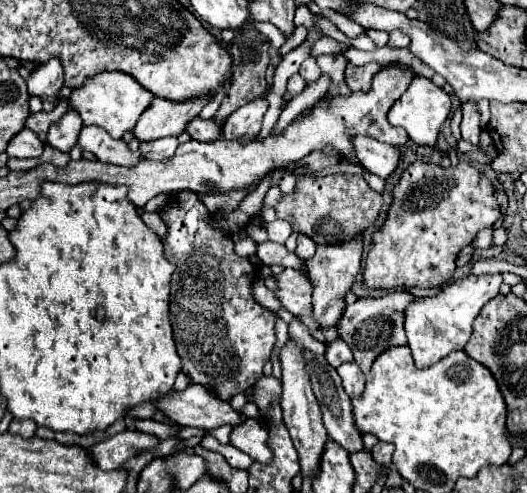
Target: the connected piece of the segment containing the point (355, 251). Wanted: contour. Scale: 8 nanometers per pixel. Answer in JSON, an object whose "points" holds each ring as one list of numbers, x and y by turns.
{"points":[[354,239,350,243,342,243,338,247,318,247,316,255,306,261,310,281,314,285,312,293,312,303,314,303,313,316,318,321,318,329,324,335,324,343,332,343,340,339,338,333,338,323,342,319,344,309,346,309,346,293,350,291,352,283,356,281,360,273,360,259,362,259,362,239]]}

